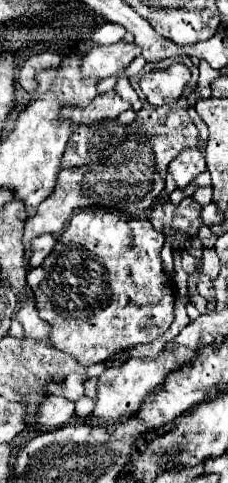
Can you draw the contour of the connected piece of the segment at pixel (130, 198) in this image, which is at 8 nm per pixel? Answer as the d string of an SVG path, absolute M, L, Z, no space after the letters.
M187 55L173 57L173 61L183 61L183 65L191 69L191 81L185 87L183 101L155 107L155 105L149 105L147 99L143 99L143 109L137 113L135 125L129 125L131 133L127 135L127 139L123 139L123 147L119 147L119 151L87 167L61 169L53 193L37 207L37 213L25 221L25 235L23 235L25 263L29 263L29 257L31 257L31 239L43 233L59 235L75 211L105 207L107 211L119 211L133 219L145 217L147 211L159 199L161 191L165 189L167 165L175 159L175 155L179 155L179 151L185 151L187 147L199 149L199 133L193 121L189 119L187 99L185 99L197 85L199 69L191 63Z

